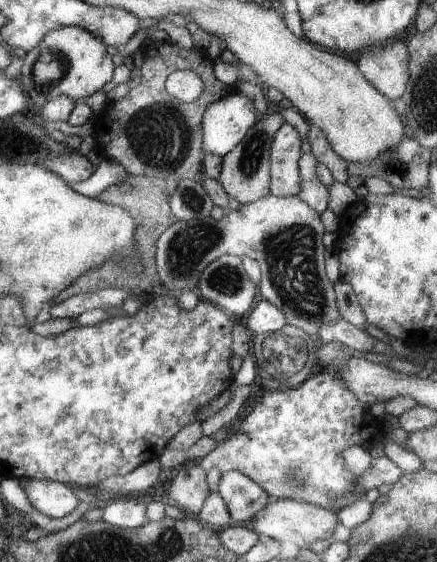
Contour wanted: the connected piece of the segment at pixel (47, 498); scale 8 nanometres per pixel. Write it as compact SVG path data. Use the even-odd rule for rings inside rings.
M27 479L29 486L24 490L31 504L51 518L63 518L71 514L79 498L75 496L71 485L59 484L59 481Z

